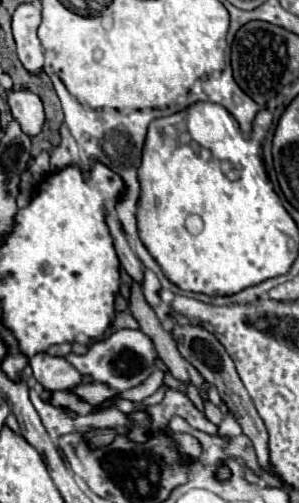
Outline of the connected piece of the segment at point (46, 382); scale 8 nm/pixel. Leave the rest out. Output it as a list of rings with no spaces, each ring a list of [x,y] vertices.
[[[38,352],[30,358],[30,367],[34,378],[48,390],[72,390],[82,382],[82,376],[66,358],[50,356],[48,352]]]

